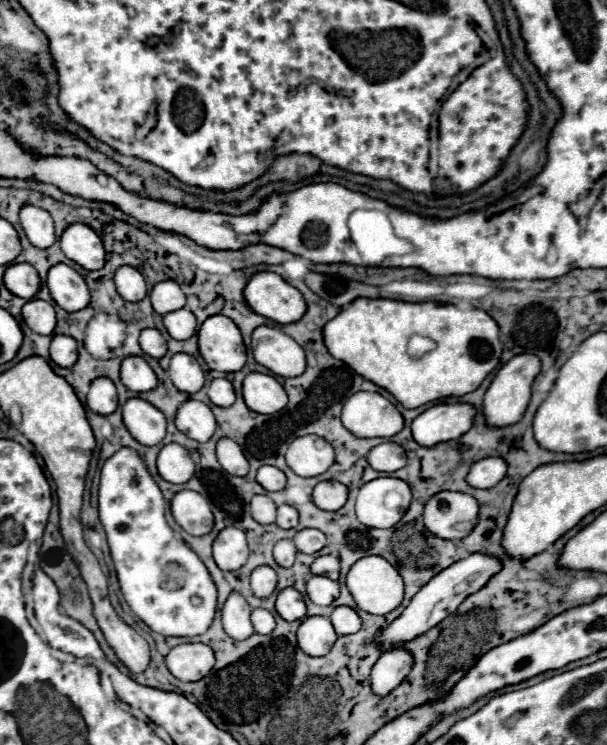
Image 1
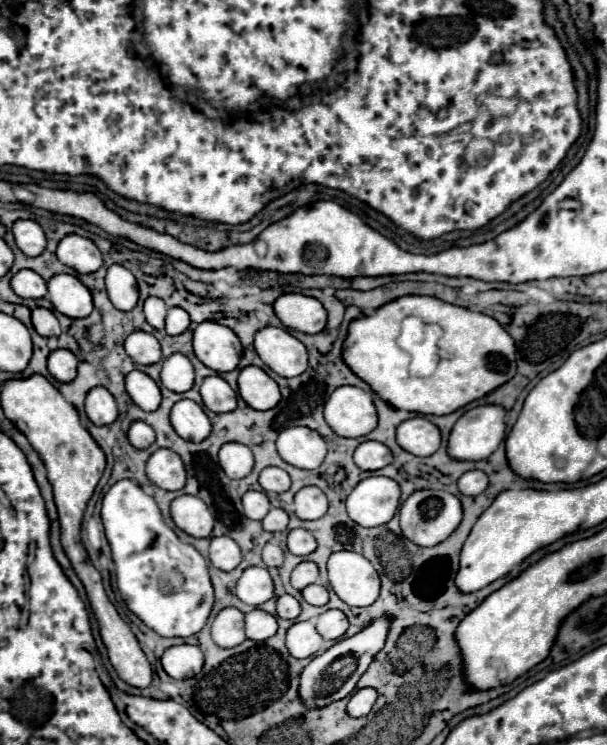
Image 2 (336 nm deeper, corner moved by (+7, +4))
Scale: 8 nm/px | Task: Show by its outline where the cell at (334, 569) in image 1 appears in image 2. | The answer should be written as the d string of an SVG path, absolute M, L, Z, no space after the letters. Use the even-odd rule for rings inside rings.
M301 562L293 574L291 574L291 586L297 588L297 590L303 590L305 586L317 582L319 578L319 570L317 570L317 564L313 562Z

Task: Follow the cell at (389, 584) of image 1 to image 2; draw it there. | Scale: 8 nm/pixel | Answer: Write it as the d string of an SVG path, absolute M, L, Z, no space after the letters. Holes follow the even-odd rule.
M349 550L333 552L327 572L331 588L349 606L371 606L379 598L379 574L365 556Z

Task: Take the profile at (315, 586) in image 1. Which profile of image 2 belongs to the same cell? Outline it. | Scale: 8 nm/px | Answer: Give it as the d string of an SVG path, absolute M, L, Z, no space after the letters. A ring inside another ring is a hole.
M309 584L307 588L303 588L301 590L301 594L303 594L303 598L309 602L309 604L313 604L313 606L325 606L327 602L329 602L329 592L327 592L327 588L325 586L321 586L321 584Z

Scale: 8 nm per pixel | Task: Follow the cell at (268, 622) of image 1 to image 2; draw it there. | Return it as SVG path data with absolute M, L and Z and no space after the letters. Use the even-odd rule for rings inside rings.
M259 608L245 614L245 634L255 642L263 642L277 632L277 620L273 614L267 614Z

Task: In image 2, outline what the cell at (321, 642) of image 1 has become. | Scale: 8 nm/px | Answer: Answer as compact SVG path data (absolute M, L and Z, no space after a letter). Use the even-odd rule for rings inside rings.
M295 622L287 630L287 650L293 658L309 658L319 652L323 644L321 634L315 630L315 622Z

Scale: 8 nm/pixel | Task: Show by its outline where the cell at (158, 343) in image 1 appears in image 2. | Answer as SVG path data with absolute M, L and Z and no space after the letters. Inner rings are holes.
M133 332L127 340L125 340L125 350L129 354L129 358L137 364L155 364L161 360L161 346L157 342L157 338L153 334L147 332Z

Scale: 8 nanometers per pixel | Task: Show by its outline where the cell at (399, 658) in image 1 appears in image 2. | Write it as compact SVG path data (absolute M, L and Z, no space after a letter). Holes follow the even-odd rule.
M361 688L361 690L357 690L357 692L351 696L351 700L349 700L349 704L347 704L347 714L349 714L351 718L367 716L367 714L371 712L375 700L377 700L377 692L375 692L375 690Z

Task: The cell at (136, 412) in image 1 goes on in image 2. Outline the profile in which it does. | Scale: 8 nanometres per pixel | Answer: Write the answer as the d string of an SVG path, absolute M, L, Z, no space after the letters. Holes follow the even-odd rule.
M141 420L131 424L127 436L129 436L131 446L137 450L145 450L155 442L155 430L147 422L141 422Z

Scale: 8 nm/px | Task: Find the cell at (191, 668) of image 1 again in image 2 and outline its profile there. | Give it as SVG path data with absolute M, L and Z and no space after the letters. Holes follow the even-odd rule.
M171 646L161 656L161 664L171 678L193 678L203 668L203 654L197 646Z

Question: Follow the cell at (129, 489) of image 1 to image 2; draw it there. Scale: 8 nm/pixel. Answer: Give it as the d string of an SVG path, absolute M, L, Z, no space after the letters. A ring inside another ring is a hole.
M131 480L111 486L103 498L101 518L113 552L117 588L129 610L159 636L187 638L197 634L213 608L213 586L205 558L191 544L179 540L163 522L155 500Z

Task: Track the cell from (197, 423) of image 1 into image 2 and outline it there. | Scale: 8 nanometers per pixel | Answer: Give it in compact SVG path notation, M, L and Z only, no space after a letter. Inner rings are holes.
M179 400L171 408L171 426L183 440L189 442L201 442L211 432L211 422L207 414L193 400Z

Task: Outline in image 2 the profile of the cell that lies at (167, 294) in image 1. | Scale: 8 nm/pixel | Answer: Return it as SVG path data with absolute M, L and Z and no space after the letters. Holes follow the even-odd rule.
M147 298L143 312L145 312L145 320L147 320L155 330L165 330L167 306L165 306L165 302L161 302L161 298Z

